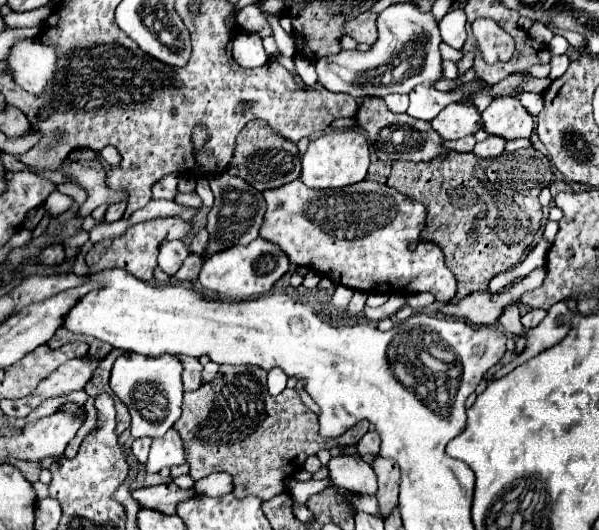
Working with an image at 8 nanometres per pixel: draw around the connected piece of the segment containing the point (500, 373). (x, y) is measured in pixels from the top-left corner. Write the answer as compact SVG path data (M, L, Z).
M565 302L553 304L551 310L547 312L547 316L543 318L543 322L537 328L531 328L527 332L527 348L525 348L525 352L519 354L511 363L498 370L492 381L505 376L519 364L523 364L525 360L539 354L541 350L551 348L557 342L561 342L563 336L571 328L571 318L573 318L573 312L565 306Z

